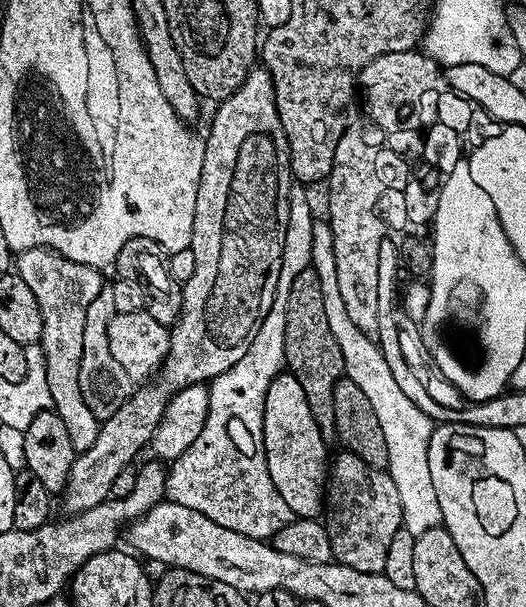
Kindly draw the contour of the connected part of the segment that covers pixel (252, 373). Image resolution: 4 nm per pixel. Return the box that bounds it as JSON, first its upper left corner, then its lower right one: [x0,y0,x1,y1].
[165,278,295,540]

